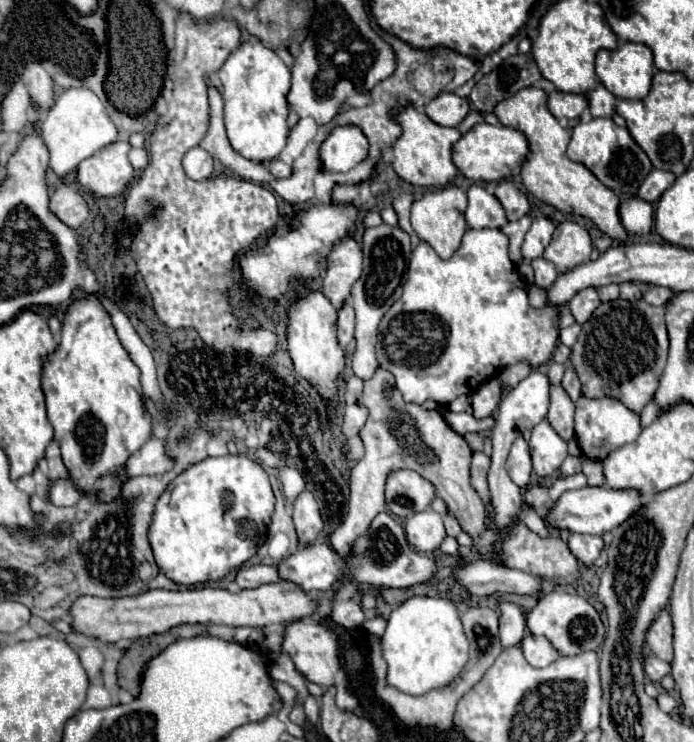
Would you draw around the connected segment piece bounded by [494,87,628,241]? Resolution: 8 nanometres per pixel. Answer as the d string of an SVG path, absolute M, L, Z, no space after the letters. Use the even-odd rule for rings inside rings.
M526 87L512 97L500 101L494 107L494 115L502 125L512 127L524 133L528 141L528 157L520 167L520 177L524 187L540 201L554 205L564 213L576 213L592 219L602 233L612 239L626 239L628 233L620 223L618 205L620 199L614 191L604 187L582 163L574 163L566 157L566 145L570 141L570 133L558 123L558 119L546 107L546 91Z

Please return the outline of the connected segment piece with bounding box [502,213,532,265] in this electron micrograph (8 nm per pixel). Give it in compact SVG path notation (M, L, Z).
M526 213L522 219L518 221L508 222L506 227L502 227L502 231L508 235L510 239L510 259L518 265L524 261L522 253L520 253L520 243L524 241L524 235L526 231L530 229L530 223L532 223L532 213Z

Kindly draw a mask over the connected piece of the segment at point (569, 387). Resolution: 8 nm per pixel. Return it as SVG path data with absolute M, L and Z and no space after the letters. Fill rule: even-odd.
M570 361L566 363L566 371L564 371L564 379L562 379L562 387L566 389L566 393L570 395L570 399L572 401L578 401L578 397L582 395L582 391L580 391L580 379L578 379L578 375L576 375L576 369L572 369L572 365L570 365Z

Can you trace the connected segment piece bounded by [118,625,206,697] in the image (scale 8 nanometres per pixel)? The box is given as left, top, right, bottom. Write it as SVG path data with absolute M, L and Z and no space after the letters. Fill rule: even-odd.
M178 625L162 635L150 635L146 639L138 639L122 657L118 667L118 685L130 691L134 697L140 695L142 675L146 671L148 661L152 661L158 653L162 653L168 645L182 637L198 637L206 631L204 625Z

